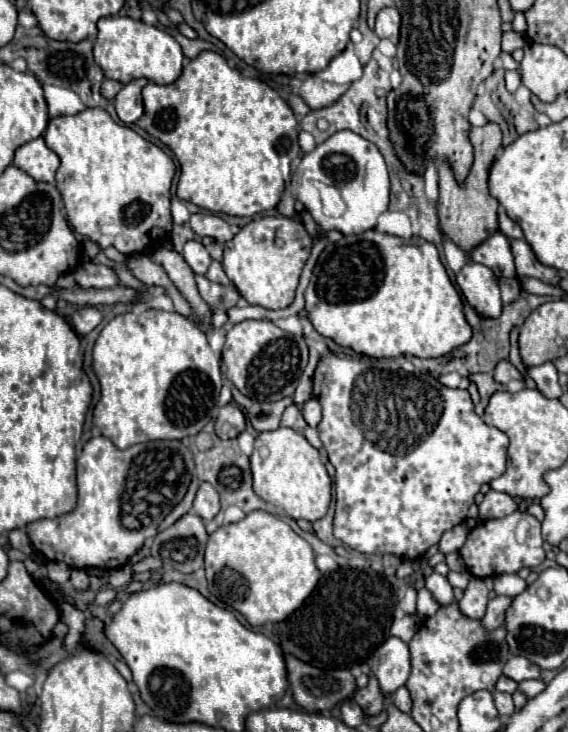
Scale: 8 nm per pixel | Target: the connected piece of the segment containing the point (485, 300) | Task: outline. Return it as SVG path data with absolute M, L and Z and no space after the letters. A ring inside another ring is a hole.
M469 261L459 273L457 273L457 285L465 299L469 301L479 315L487 317L499 317L503 303L501 303L501 293L499 293L499 283L495 273L481 265Z

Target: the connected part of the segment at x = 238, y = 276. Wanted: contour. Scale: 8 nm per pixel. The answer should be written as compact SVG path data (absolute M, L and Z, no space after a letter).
M265 215L247 223L231 241L223 247L223 269L227 277L235 283L239 293L249 305L259 305L265 309L285 309L293 303L295 289L303 265L311 253L313 237L307 233L305 225L297 219L287 219L283 215Z

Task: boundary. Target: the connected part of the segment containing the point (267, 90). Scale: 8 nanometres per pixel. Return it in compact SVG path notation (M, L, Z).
M203 51L185 65L175 83L147 83L141 97L145 113L137 125L165 143L181 163L177 183L179 199L191 201L211 213L227 213L235 217L251 217L277 207L285 189L284 177L290 176L291 162L301 153L295 113L277 91L259 79L243 77L237 69L231 69L221 55Z

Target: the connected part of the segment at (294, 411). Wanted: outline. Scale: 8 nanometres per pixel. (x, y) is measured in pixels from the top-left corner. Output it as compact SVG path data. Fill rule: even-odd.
M289 405L289 407L285 409L285 413L283 413L283 427L289 427L289 429L293 429L293 431L303 431L305 425L307 425L307 423L305 423L299 407L297 407L297 405Z

